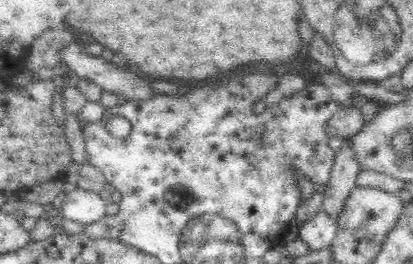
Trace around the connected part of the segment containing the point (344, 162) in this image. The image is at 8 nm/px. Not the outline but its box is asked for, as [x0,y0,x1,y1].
[319,139,359,218]

